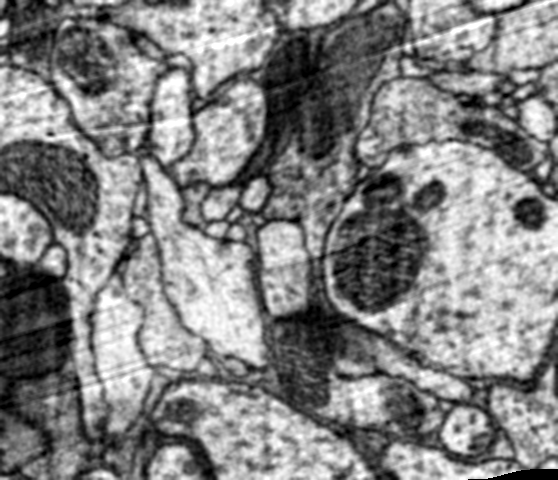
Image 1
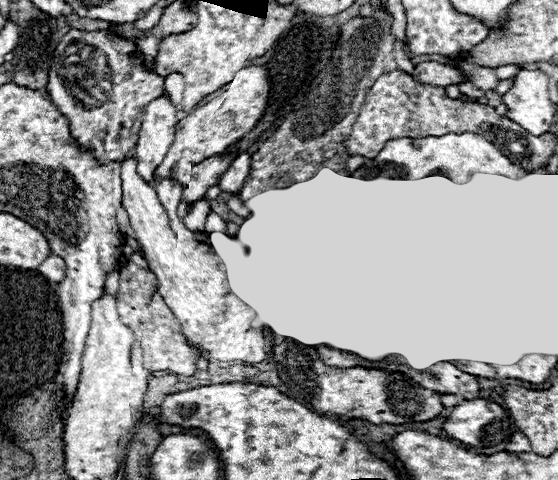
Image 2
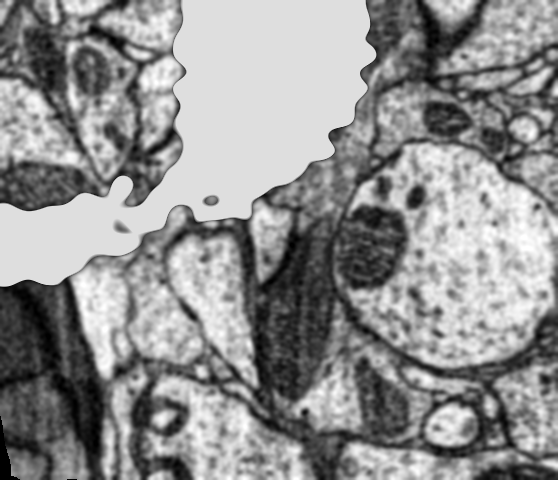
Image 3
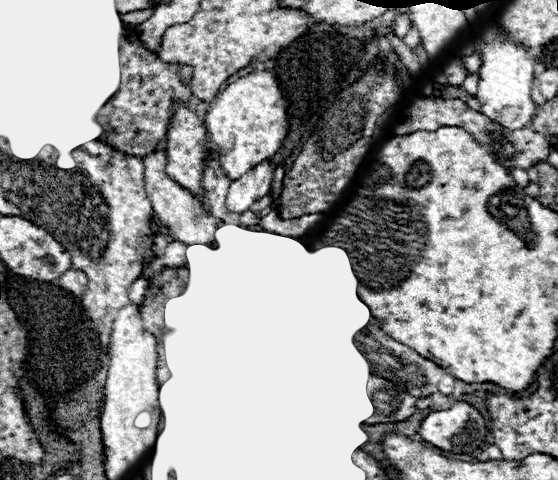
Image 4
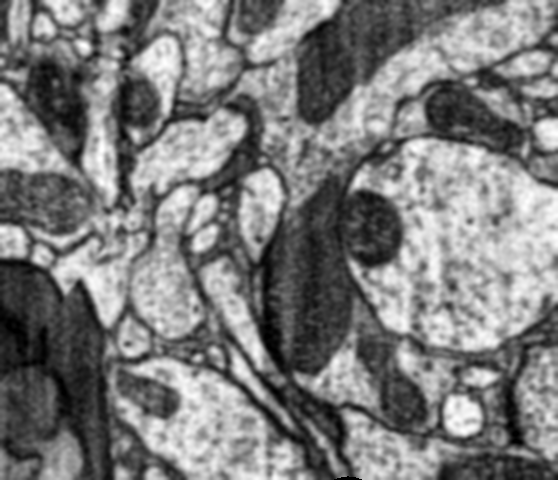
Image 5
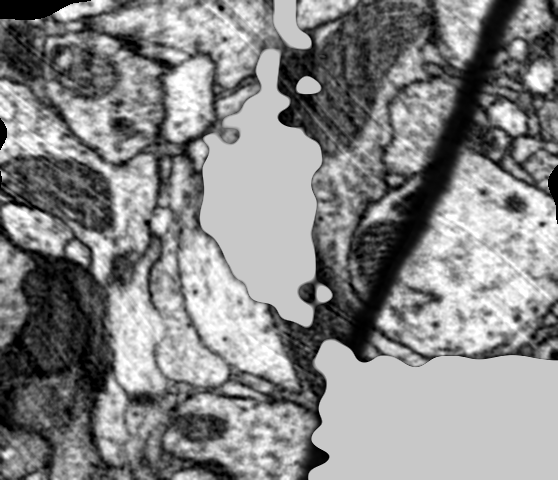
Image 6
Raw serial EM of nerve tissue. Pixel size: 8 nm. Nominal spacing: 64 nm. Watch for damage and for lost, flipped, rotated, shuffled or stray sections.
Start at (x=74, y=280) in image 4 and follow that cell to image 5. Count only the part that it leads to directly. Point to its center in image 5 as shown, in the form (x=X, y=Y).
(x=42, y=257)

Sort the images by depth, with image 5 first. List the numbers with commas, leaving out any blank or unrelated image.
5, 3, 6, 1, 2, 4

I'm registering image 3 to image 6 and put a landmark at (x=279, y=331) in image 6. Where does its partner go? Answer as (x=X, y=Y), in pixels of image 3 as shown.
(x=255, y=310)

